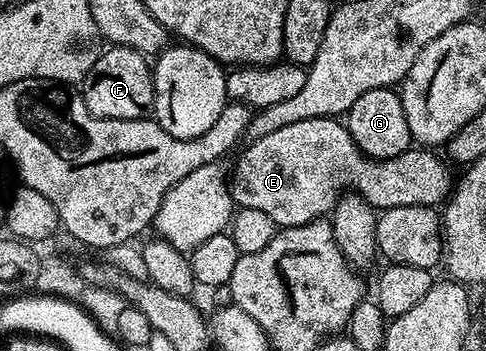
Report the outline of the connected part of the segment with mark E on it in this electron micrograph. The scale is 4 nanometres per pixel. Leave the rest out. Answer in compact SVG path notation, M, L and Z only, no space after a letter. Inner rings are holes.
M328 116L292 122L292 126L280 126L280 130L272 130L272 134L264 134L264 138L249 141L245 146L246 149L243 147L237 153L238 161L235 162L234 172L232 168L232 175L228 180L230 196L238 208L261 210L268 214L268 218L272 218L272 222L279 229L304 226L313 220L323 219L333 209L343 190L358 193L375 210L396 206L434 208L449 197L456 180L455 173L450 173L451 165L441 155L438 157L434 153L437 151L427 150L422 146L411 146L404 154L396 154L396 158L377 160L375 156L366 156L350 137L345 123L341 119Z

